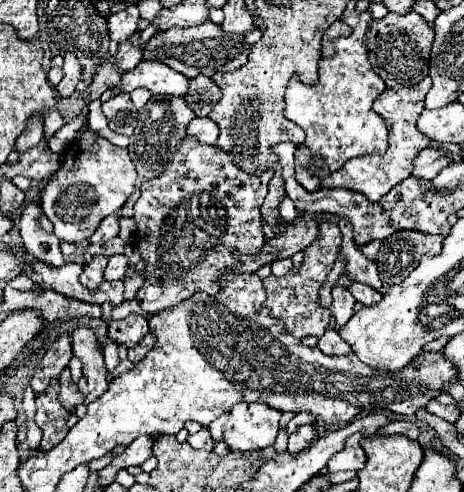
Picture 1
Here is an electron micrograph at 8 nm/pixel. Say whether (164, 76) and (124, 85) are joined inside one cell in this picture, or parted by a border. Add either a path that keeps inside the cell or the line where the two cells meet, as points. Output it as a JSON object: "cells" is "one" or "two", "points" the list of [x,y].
{"cells":"one","points":[[143,78]]}

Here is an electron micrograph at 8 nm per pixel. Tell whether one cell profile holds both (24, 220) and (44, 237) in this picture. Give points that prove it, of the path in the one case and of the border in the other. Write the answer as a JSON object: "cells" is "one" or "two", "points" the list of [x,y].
{"cells":"one","points":[[30,234]]}

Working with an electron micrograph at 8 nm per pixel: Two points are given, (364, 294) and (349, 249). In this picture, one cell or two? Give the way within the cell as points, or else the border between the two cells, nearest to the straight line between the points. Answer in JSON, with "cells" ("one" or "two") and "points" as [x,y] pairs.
{"cells":"two","points":[[356,282],[369,285],[369,287],[372,287],[373,289],[379,291],[379,293],[381,293],[382,296]]}

